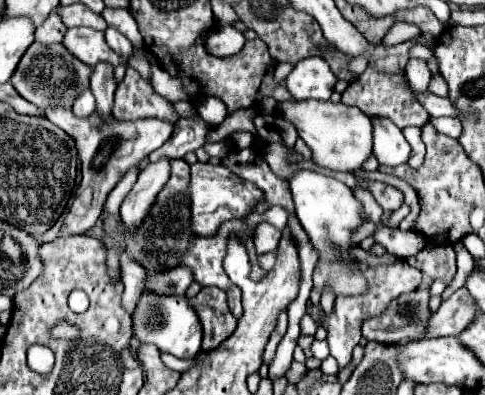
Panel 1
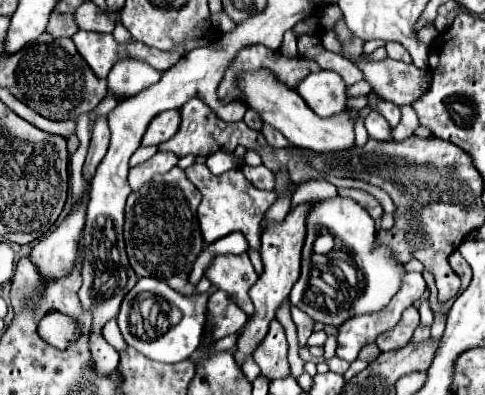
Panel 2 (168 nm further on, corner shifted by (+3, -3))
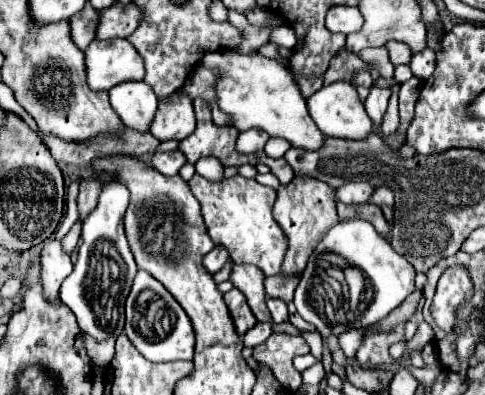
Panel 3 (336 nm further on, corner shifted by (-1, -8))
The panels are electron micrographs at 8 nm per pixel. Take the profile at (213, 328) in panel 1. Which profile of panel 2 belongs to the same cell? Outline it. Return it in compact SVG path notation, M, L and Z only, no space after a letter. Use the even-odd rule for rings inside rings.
M214 291L208 297L206 309L208 309L206 311L208 327L210 327L214 341L238 333L244 327L244 323L248 321L248 315L242 309L234 307L234 303L230 303L230 299L224 291Z

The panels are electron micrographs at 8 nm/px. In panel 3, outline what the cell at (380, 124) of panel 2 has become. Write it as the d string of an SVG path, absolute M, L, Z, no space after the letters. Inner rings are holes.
M372 86L372 88L370 88L370 94L368 94L366 102L364 102L366 112L368 112L368 116L374 120L376 128L382 124L382 116L384 116L384 112L386 112L388 98L390 98L390 88L376 88L376 86Z

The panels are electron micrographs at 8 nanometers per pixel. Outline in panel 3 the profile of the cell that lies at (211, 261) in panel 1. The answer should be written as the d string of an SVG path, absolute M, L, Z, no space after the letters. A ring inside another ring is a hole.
M234 264L232 284L246 296L248 306L252 308L258 322L270 322L270 312L266 308L266 290L264 290L264 276L262 270L248 264Z

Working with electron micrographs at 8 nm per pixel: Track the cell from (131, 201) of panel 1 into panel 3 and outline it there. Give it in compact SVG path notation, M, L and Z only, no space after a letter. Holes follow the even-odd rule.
M180 150L174 152L156 152L150 162L158 172L166 176L176 176L178 170L186 164L186 156Z

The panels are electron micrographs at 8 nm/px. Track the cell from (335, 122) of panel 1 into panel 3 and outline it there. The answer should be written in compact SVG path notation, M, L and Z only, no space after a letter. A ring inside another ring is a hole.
M224 48L224 50L216 50L216 52L212 52L212 50L202 52L200 64L216 74L216 104L224 114L232 116L230 126L234 126L236 130L244 132L250 128L260 128L260 130L268 132L270 136L284 138L292 146L306 148L306 150L318 150L324 144L322 132L318 130L312 116L308 114L306 98L300 94L300 88L298 88L296 80L292 78L292 72L282 62L262 56L258 50L250 52L250 54L242 54L242 52L236 52L234 48Z

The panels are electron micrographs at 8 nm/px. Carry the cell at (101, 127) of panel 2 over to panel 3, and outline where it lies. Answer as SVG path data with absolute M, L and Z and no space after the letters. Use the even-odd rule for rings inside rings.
M96 178L92 180L82 180L80 192L78 192L78 222L84 222L86 216L94 210L98 204L98 194L100 194L100 182Z

